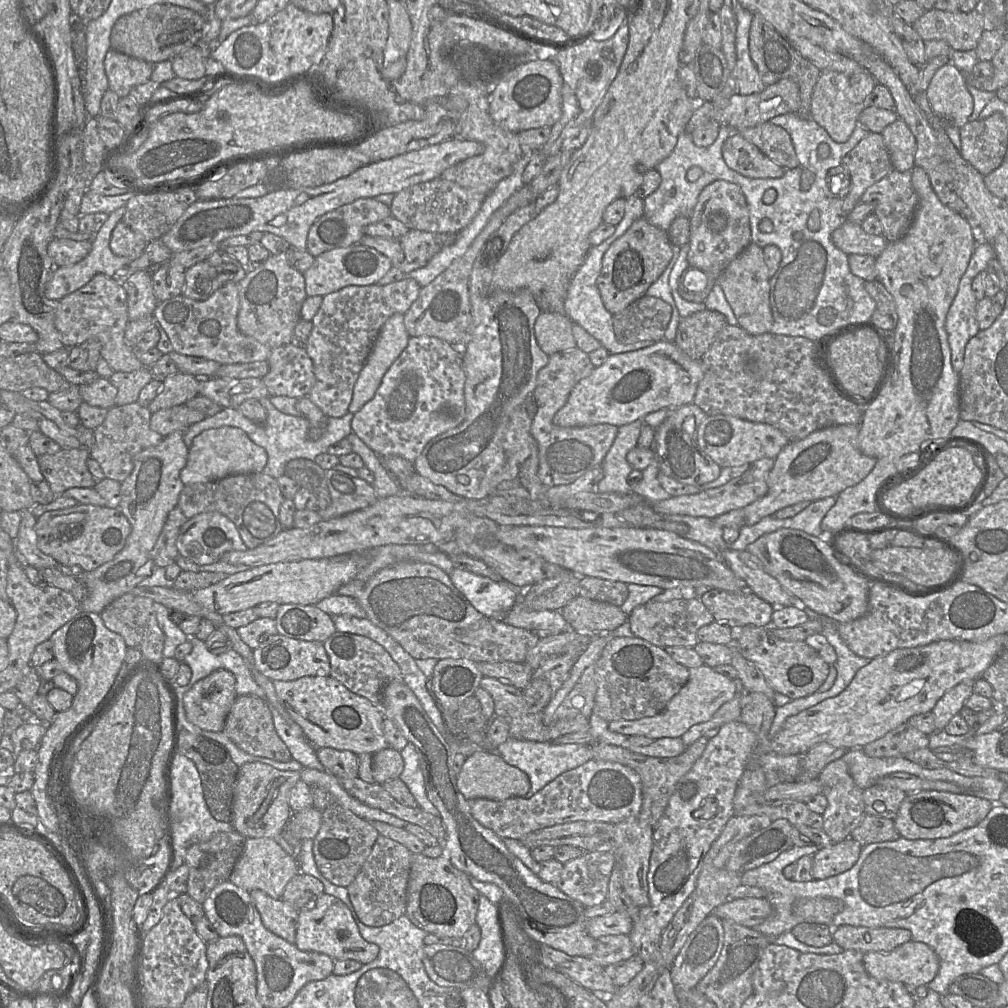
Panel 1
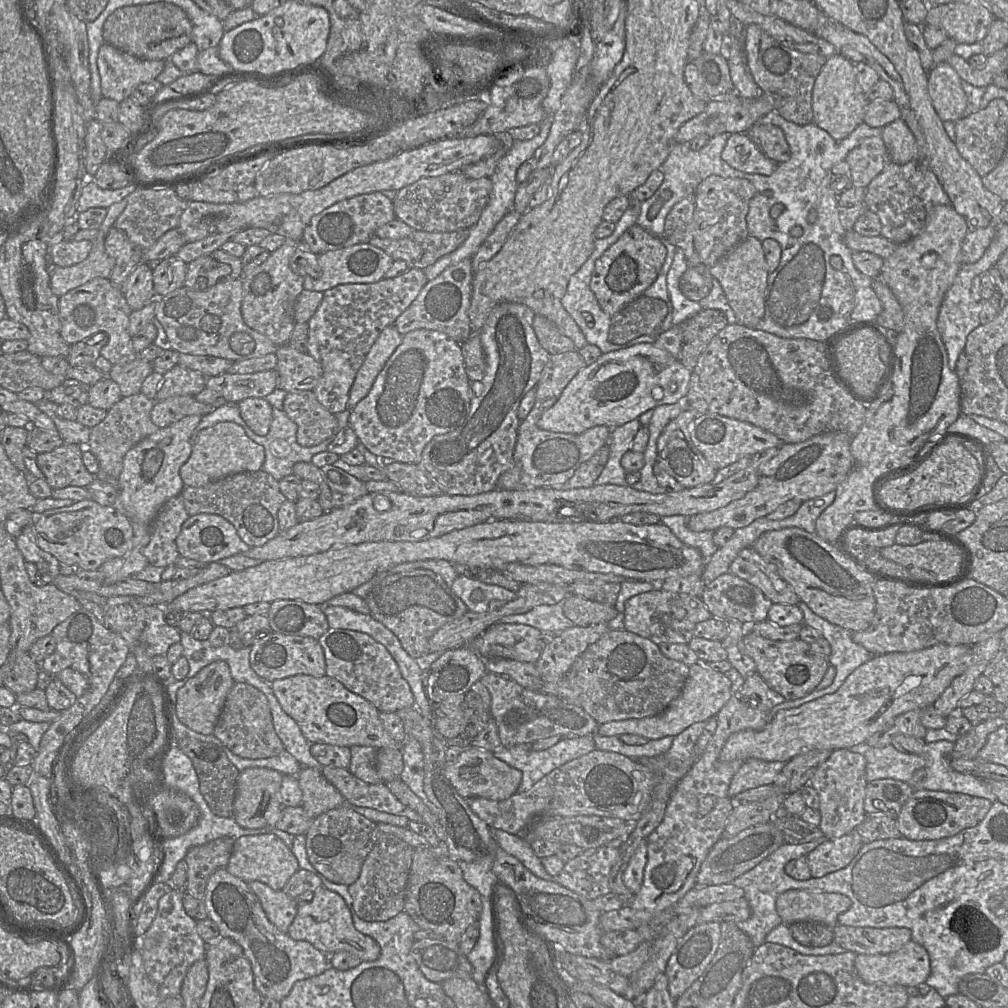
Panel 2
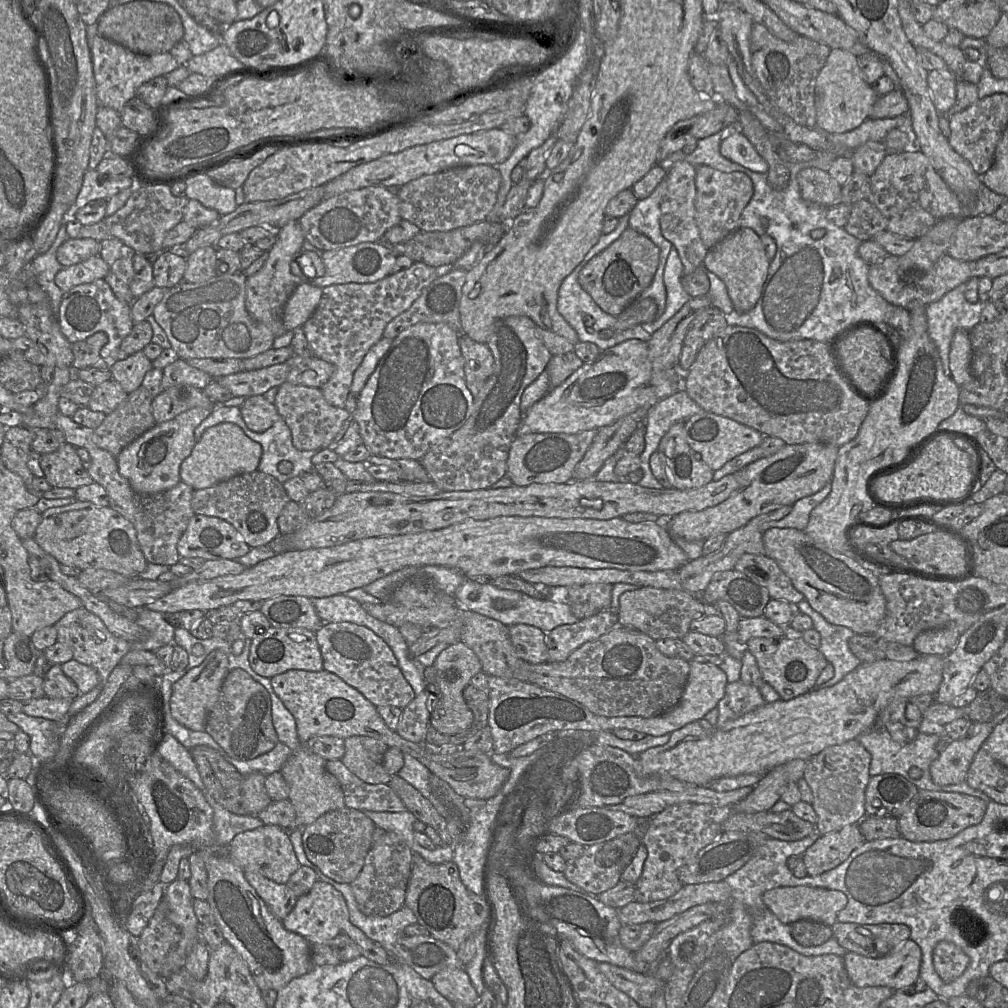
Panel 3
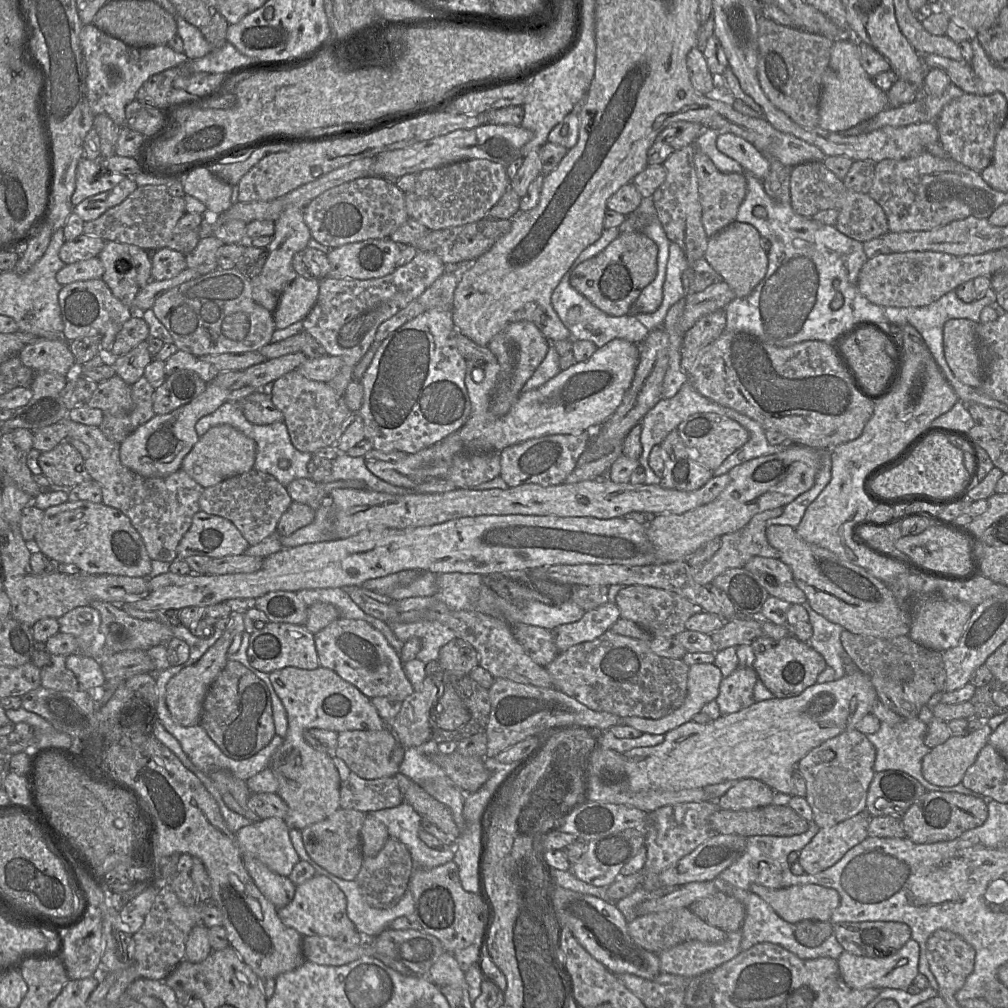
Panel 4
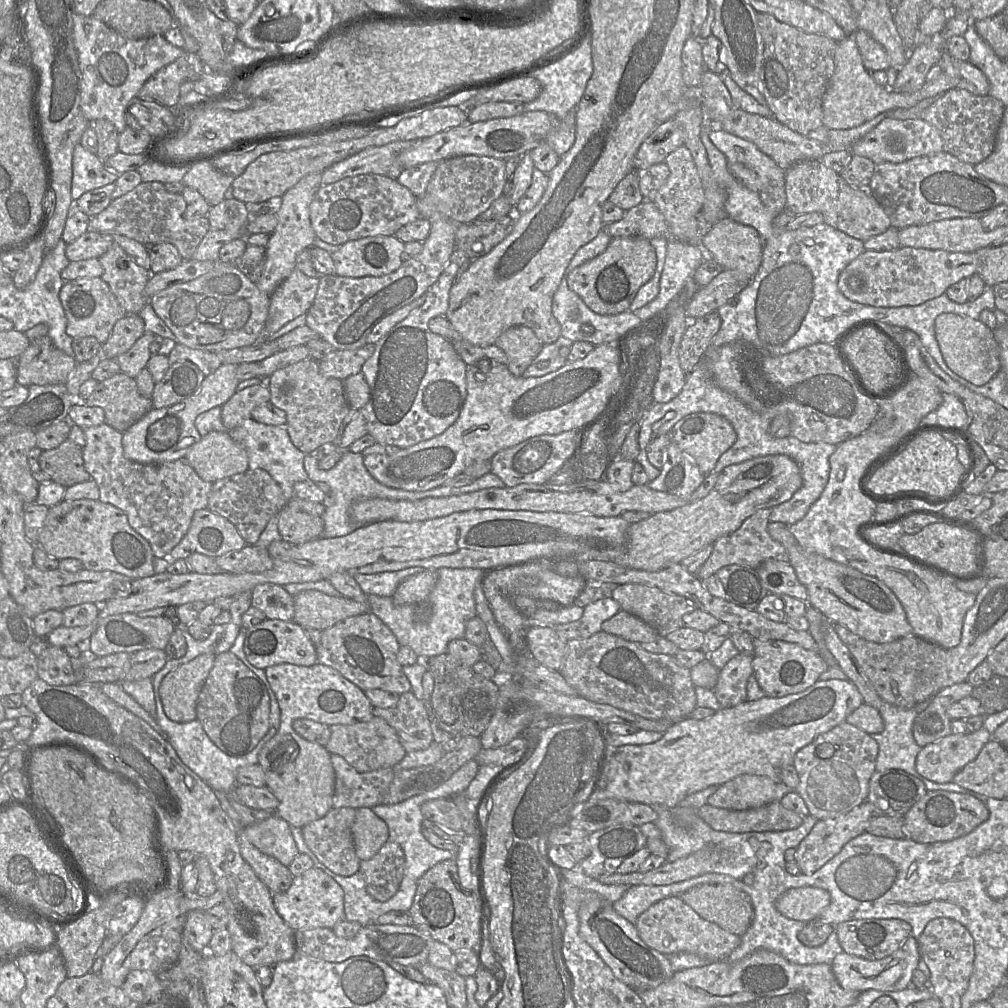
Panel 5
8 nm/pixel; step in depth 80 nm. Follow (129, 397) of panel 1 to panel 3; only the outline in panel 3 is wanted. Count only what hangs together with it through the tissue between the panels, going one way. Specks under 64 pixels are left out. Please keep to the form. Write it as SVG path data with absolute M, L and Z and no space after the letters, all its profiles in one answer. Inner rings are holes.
M139 351L112 363L110 372L112 379L118 382L127 394L130 394L142 385L145 374L152 368L152 361L143 351Z

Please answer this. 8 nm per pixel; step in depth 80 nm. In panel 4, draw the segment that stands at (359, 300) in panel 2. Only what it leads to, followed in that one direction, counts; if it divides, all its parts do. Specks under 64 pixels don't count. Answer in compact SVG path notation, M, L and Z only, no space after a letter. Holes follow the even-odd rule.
M417 251L409 263L380 278L320 280L317 300L302 320L303 330L323 346L326 355L342 358L342 368L328 382L338 395L343 396L353 380L354 367L374 342L379 325L418 298L445 272L445 266L434 252Z

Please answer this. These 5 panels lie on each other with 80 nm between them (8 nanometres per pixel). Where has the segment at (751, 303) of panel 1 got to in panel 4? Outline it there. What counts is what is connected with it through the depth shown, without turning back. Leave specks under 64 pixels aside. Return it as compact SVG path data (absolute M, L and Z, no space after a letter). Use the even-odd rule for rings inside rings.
M734 221L708 239L704 258L731 287L738 298L747 297L764 278L768 267L767 252L761 247L761 235L748 223Z

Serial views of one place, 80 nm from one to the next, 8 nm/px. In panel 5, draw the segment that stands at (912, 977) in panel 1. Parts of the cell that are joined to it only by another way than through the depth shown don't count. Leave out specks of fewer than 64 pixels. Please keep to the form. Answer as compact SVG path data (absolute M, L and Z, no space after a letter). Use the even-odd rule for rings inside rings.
M909 936L893 954L878 960L867 960L845 951L837 954L831 963L839 984L846 990L863 992L868 989L900 991L908 987L913 972L918 968L920 952L917 939Z

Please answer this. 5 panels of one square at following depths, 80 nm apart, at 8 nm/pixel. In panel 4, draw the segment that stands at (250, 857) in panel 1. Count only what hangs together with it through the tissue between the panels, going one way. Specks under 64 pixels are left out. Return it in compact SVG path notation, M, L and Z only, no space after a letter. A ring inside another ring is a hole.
M271 817L241 828L235 835L242 855L253 856L271 871L289 877L300 858L284 819Z

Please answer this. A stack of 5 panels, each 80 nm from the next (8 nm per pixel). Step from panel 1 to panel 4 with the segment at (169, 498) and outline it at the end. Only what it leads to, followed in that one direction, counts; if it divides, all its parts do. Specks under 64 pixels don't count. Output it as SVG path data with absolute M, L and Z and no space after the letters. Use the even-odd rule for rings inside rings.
M208 383L205 391L190 403L168 414L155 415L121 443L121 463L143 477L166 477L178 471L184 457L200 439L196 433L196 423L229 401L231 392L215 383Z

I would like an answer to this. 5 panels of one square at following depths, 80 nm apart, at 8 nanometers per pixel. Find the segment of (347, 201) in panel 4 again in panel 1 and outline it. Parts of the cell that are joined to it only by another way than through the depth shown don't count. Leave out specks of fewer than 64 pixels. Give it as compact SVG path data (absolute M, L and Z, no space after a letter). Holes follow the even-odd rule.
M360 198L352 203L322 215L309 229L307 236L307 251L314 257L323 252L351 245L358 245L364 235L364 228L391 216L390 208L375 198Z

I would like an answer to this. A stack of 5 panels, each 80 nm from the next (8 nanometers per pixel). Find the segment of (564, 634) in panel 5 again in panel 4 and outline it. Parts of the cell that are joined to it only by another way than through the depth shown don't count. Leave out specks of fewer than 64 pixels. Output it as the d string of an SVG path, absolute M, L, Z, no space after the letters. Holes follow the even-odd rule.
M607 602L606 604L599 606L593 610L589 610L584 613L582 618L574 623L562 624L551 630L554 643L558 651L564 652L570 647L597 639L606 631L611 629L613 624L620 618L620 610L616 603Z

